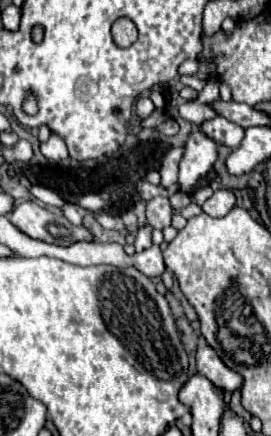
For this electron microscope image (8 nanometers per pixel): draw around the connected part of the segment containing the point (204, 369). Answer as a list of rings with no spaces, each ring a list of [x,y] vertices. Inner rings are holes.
[[[200,345],[198,347],[198,353],[196,353],[196,367],[198,367],[198,373],[204,375],[206,379],[210,379],[216,387],[220,387],[222,391],[228,391],[228,393],[234,393],[242,387],[242,377],[228,369],[222,359],[216,355],[216,351],[208,345]]]

